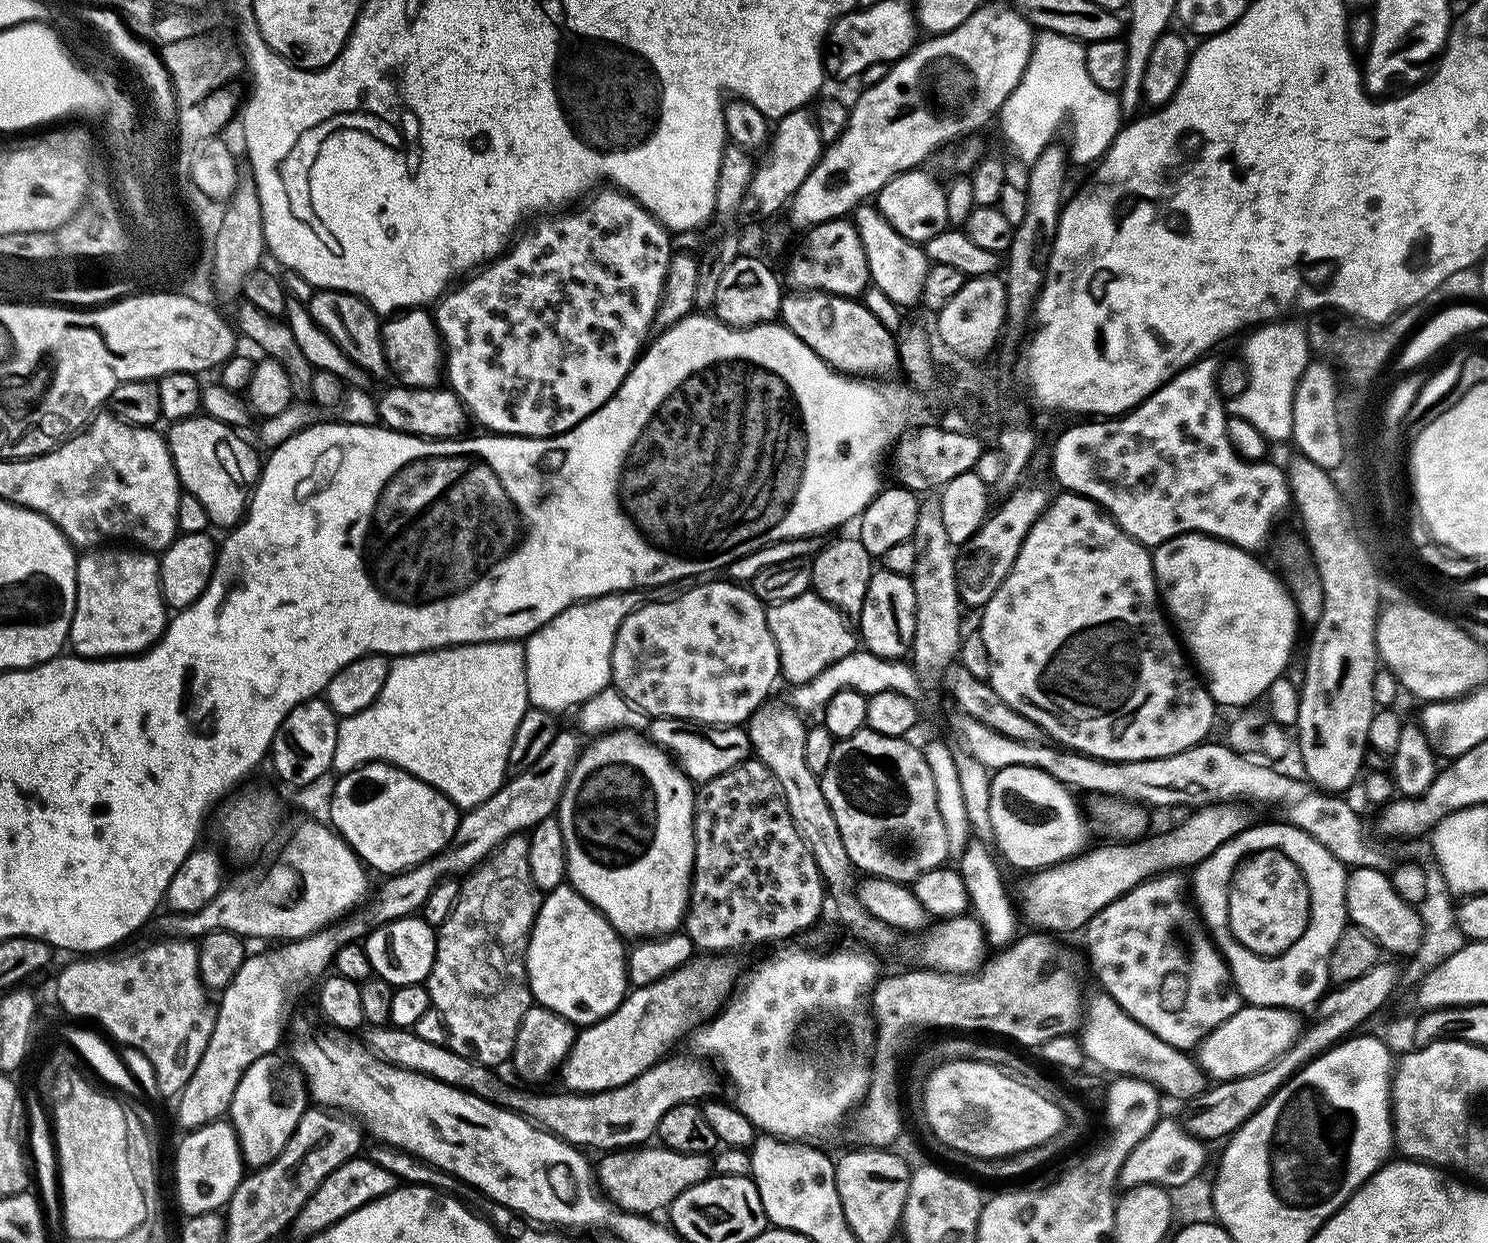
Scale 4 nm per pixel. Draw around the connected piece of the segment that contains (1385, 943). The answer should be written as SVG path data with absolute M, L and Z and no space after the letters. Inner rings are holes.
M1355 868L1347 875L1347 898L1345 904L1349 921L1359 928L1363 928L1380 945L1385 952L1415 955L1421 944L1423 924L1419 911L1406 903L1398 894L1393 892L1391 877L1377 868Z

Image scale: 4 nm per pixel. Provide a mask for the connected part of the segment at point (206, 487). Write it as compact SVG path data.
M200 414L191 421L190 427L196 432L180 432L167 437L181 489L194 494L194 498L206 506L206 514L215 527L217 524L223 530L231 530L247 513L252 490L260 479L261 457L256 457L255 450L230 424Z

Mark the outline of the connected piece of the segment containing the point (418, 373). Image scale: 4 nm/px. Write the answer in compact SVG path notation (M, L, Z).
M423 307L401 310L389 315L381 323L380 330L387 371L396 375L403 387L435 388L441 383L444 346L431 311Z

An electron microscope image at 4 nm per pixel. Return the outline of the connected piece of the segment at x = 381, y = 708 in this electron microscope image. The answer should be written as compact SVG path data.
M495 640L481 644L455 644L453 648L438 648L434 652L415 652L413 656L395 657L388 665L386 686L382 686L382 694L374 698L372 705L353 716L343 717L336 726L334 742L334 758L331 771L336 774L352 772L363 764L394 764L396 767L414 774L422 782L434 786L450 802L461 810L477 808L486 798L490 798L502 787L509 775L508 759L510 758L510 742L514 742L514 734L518 730L518 722L522 722L522 714L529 708L528 683L526 682L526 654L524 644L519 640Z

